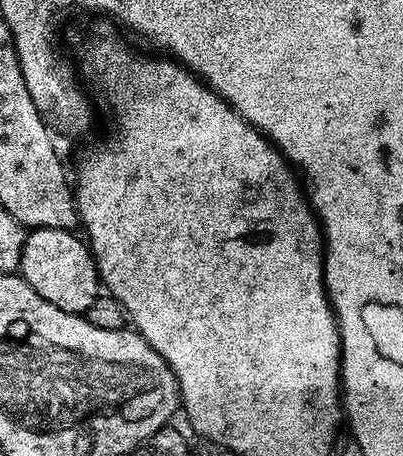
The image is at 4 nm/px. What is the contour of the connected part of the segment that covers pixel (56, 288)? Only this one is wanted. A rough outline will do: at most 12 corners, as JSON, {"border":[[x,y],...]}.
{"border":[[35,228],[18,272],[52,306],[84,314],[100,295],[87,241]]}

